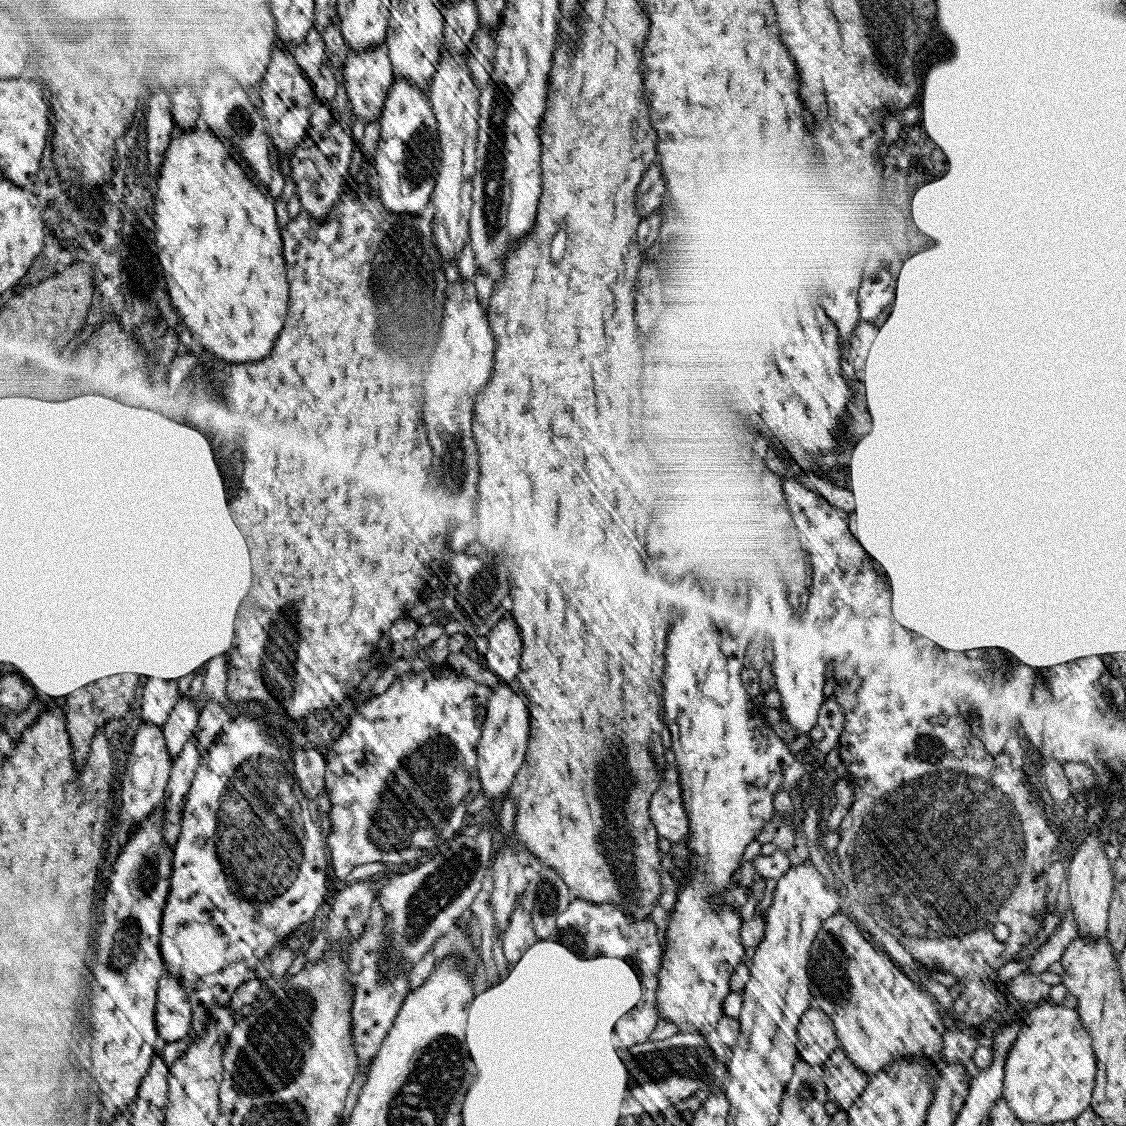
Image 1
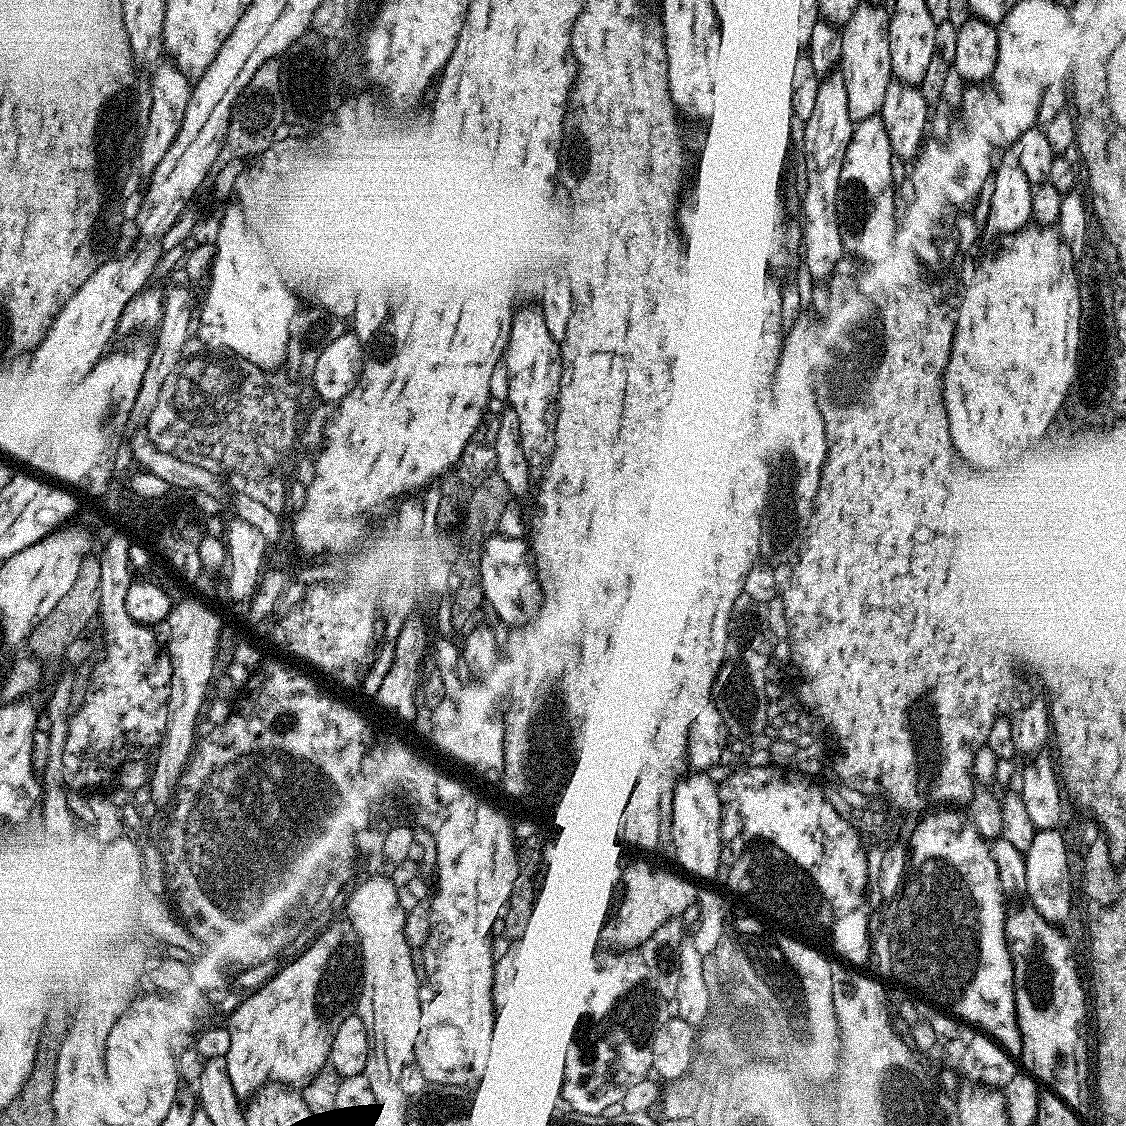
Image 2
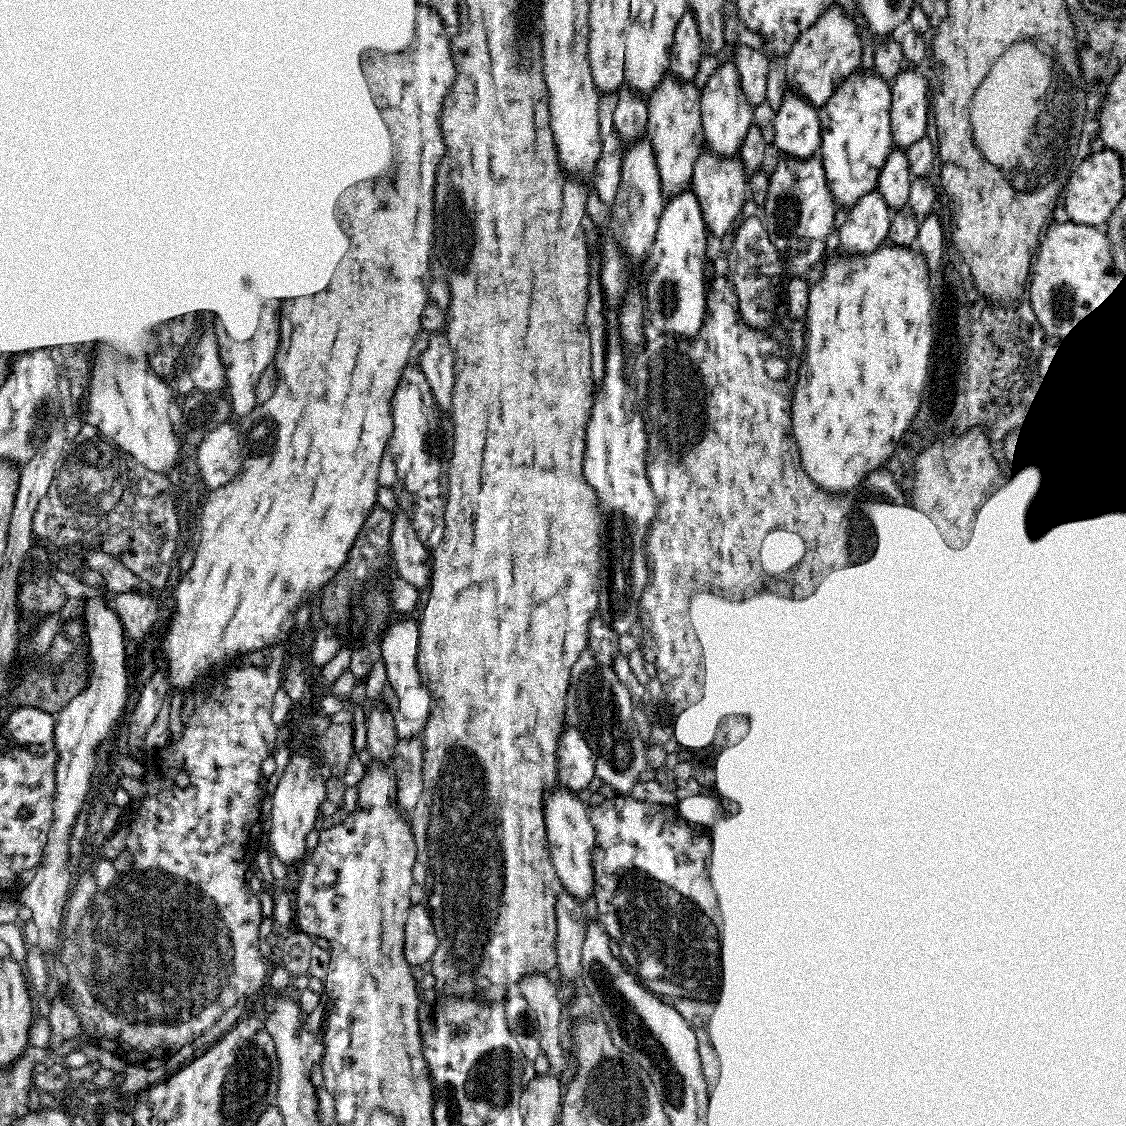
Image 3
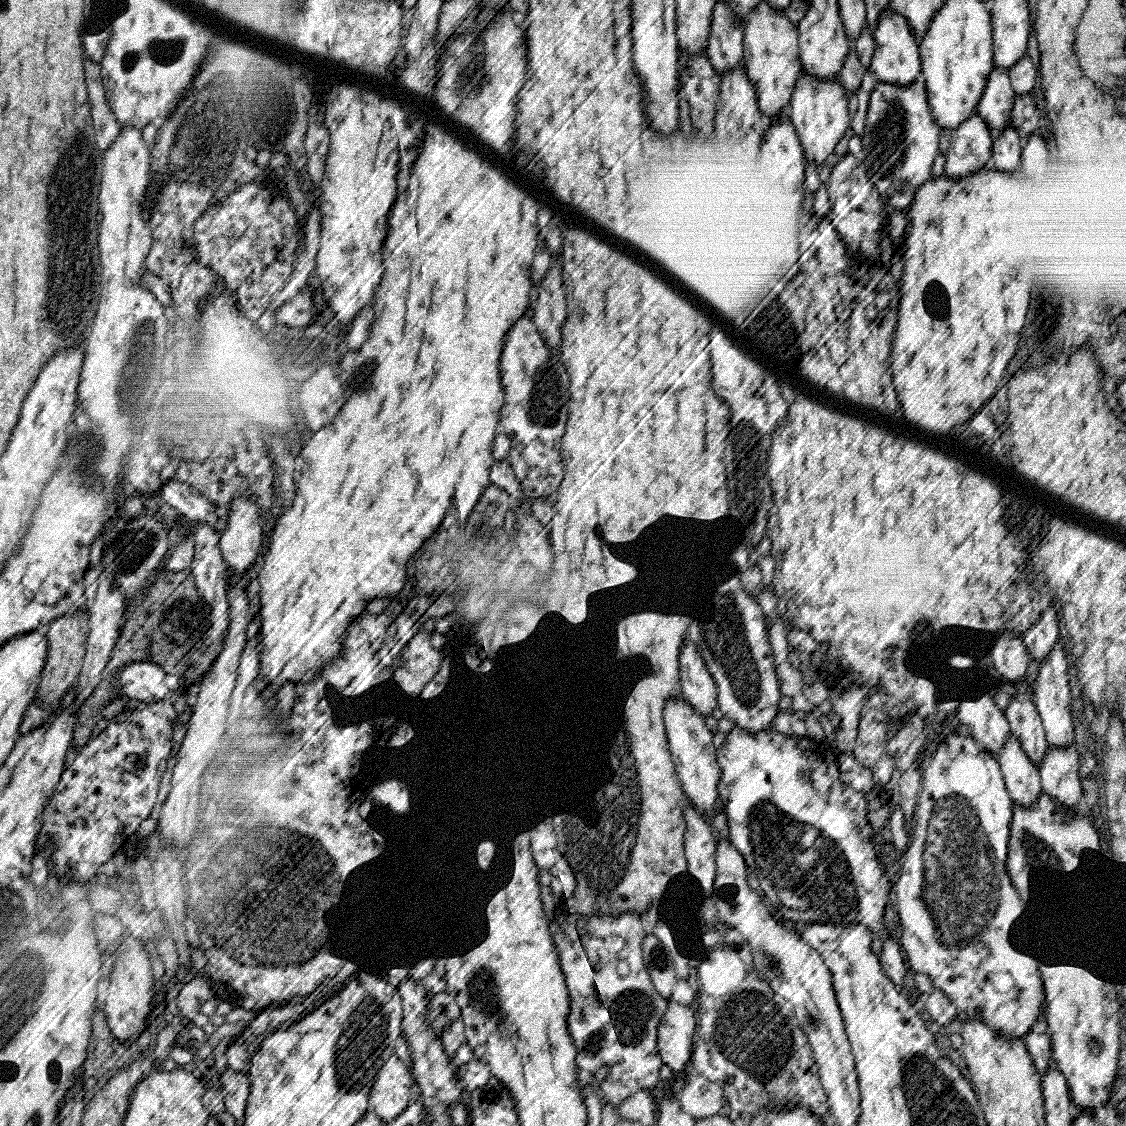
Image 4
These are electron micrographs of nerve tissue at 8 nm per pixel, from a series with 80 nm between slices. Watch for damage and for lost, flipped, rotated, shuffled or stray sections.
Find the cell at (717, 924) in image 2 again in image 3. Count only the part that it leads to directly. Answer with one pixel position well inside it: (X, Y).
(570, 916)

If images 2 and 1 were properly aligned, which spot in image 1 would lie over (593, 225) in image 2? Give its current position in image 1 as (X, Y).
(618, 201)

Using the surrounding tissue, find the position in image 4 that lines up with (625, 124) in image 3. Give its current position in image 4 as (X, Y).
(722, 73)

